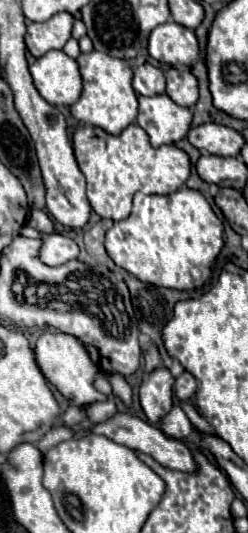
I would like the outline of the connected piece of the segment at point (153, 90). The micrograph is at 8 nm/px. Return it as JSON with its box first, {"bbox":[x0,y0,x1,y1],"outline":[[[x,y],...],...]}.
{"bbox":[132,64,166,96],"outline":[[[142,64],[142,66],[138,66],[134,70],[132,86],[134,86],[136,94],[158,96],[158,94],[164,94],[166,78],[164,78],[164,74],[162,74],[160,68],[156,68],[152,64]]]}

